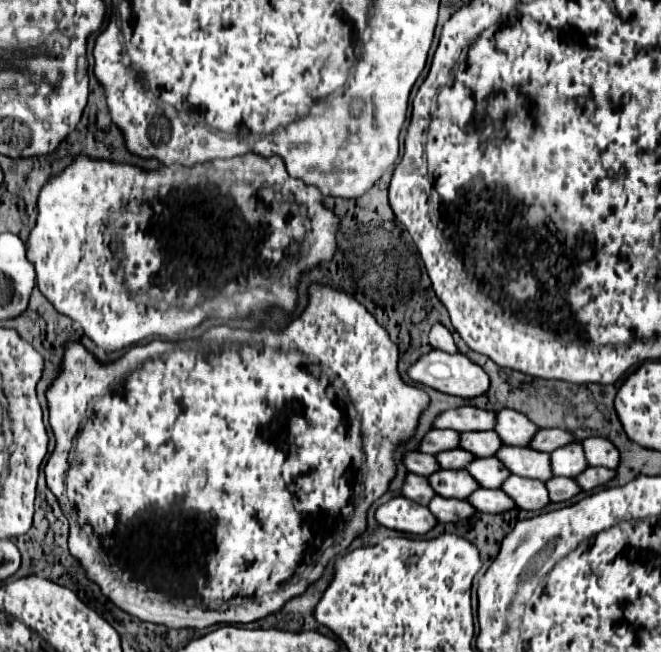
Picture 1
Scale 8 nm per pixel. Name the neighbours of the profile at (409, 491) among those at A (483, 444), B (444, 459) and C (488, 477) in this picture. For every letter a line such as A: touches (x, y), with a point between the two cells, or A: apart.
A: apart
B: apart
C: apart

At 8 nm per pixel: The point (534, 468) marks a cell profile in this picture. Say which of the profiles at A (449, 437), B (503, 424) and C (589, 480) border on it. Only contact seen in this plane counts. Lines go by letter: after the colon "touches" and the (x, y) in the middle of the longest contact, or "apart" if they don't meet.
A: apart
B: touches (515, 445)
C: apart

